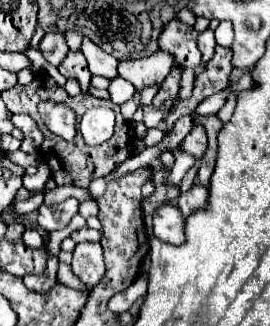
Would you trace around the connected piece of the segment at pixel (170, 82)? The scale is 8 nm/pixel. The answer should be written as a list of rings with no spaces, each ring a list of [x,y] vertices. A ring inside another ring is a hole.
[[[172,68],[170,74],[164,78],[160,92],[154,98],[154,106],[164,104],[164,100],[168,100],[170,96],[176,96],[180,90],[180,76],[182,76],[182,68]]]

